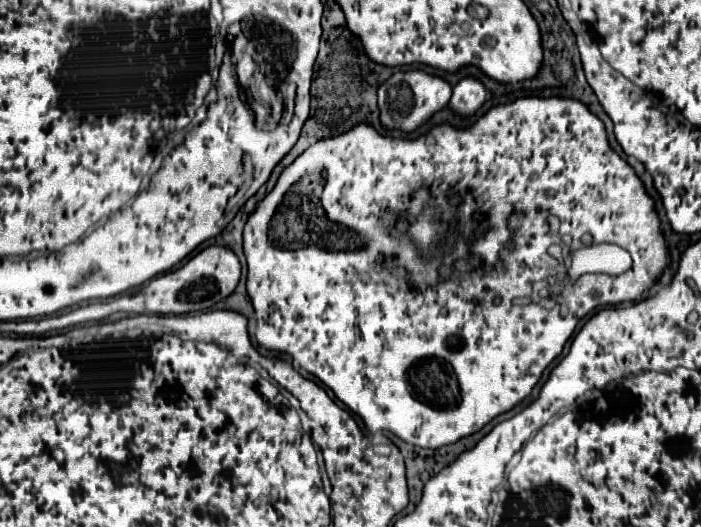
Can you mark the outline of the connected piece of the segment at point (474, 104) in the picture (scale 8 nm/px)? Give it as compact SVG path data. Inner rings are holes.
M466 76L452 88L450 106L462 116L470 116L484 104L484 100L486 100L486 88L482 80L474 76Z

